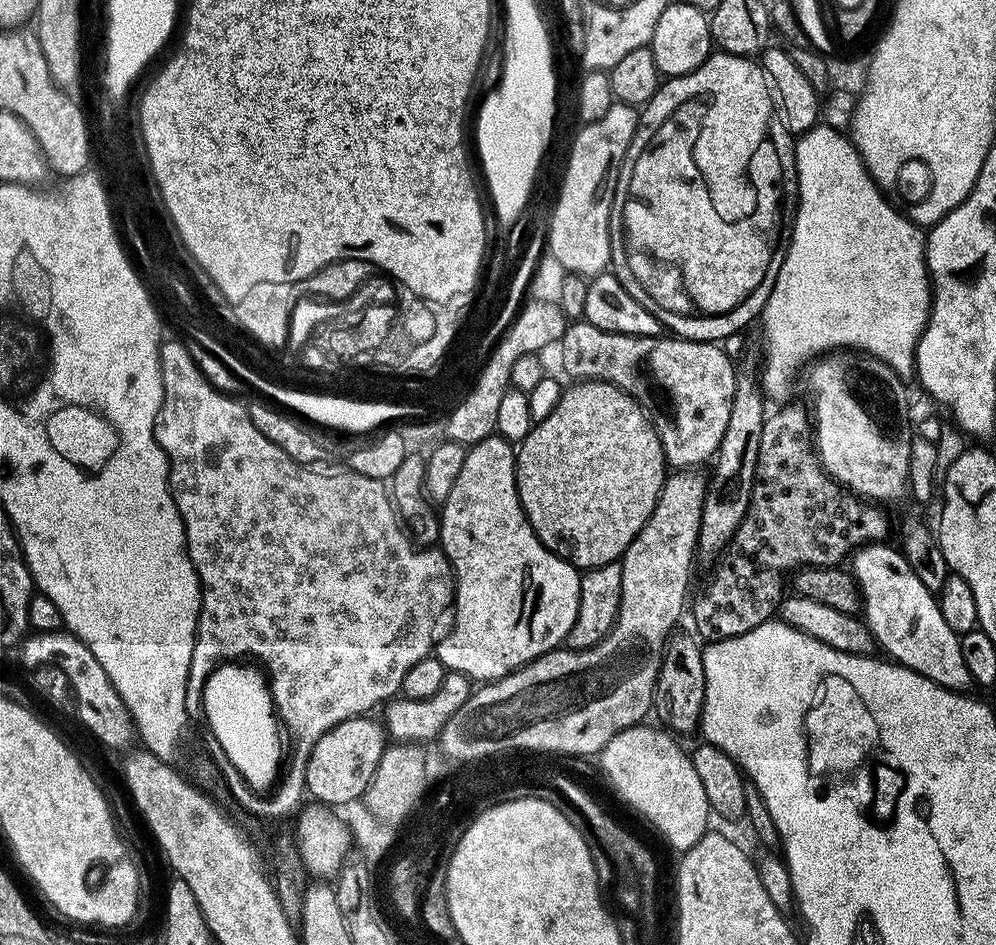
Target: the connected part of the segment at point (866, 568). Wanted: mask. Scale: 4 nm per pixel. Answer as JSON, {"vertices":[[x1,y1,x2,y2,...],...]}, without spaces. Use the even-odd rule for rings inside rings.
{"vertices":[[891,543,865,544,851,557,850,573,862,601,862,619,876,639,879,651,889,661,922,674,943,688,964,692,973,687,970,670,962,659,960,636,942,618,939,599,910,570,903,552],[888,655,888,656,887,656]]}

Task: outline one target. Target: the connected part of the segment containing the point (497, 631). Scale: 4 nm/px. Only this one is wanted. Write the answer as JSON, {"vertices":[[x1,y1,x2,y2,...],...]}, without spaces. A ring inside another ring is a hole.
{"vertices":[[499,434,490,435,486,439,471,445,466,454,466,463,462,466,462,471,458,473,458,478,454,481,449,496,442,503,438,515,440,517,438,544,444,557,452,565,454,577,454,607,450,612,452,629,445,636,443,633,439,637,434,648,434,655,443,662,445,669,449,672,466,675,472,682,487,682,517,672,519,668,525,668,531,660,536,660,538,657,545,656,548,652,554,652,561,647,568,639,570,626,574,626,574,618,578,618,581,573,570,561,549,550,534,534,534,530,522,510,522,502,518,498,518,490,516,489,516,448]]}

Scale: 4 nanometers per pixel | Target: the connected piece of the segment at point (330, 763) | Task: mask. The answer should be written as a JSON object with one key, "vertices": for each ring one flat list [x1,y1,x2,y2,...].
{"vertices":[[371,715,355,716,334,726,314,746,310,762,306,762,307,795,324,806,348,804,363,797,378,770,379,759,386,747,386,729]]}

